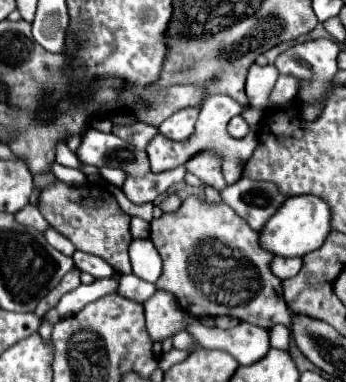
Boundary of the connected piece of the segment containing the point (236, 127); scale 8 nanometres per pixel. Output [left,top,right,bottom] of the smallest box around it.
[227,117,249,139]

